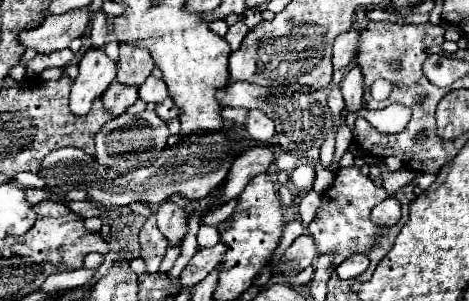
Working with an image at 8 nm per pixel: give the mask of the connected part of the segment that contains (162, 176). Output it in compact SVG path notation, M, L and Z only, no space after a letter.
M224 131L216 133L202 133L202 135L188 135L182 137L176 145L166 147L160 157L148 165L138 167L120 175L118 179L104 179L104 169L94 163L96 159L86 155L78 147L65 147L50 152L42 161L42 168L38 175L46 181L46 189L54 193L68 193L72 189L82 189L88 193L88 199L98 205L130 205L134 201L142 203L162 203L172 193L180 193L190 201L198 201L208 197L228 175L230 165L238 157L238 149L234 147L236 141L230 139Z

